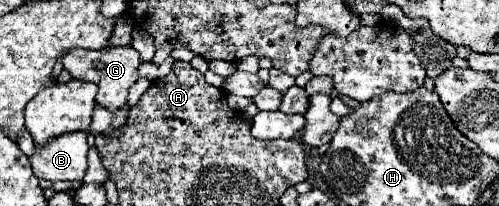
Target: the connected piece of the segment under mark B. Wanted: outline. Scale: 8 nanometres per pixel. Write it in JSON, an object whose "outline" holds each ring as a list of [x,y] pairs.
{"outline":[[[67,133],[47,141],[29,157],[35,177],[47,181],[75,181],[85,175],[87,157],[87,133]]]}

